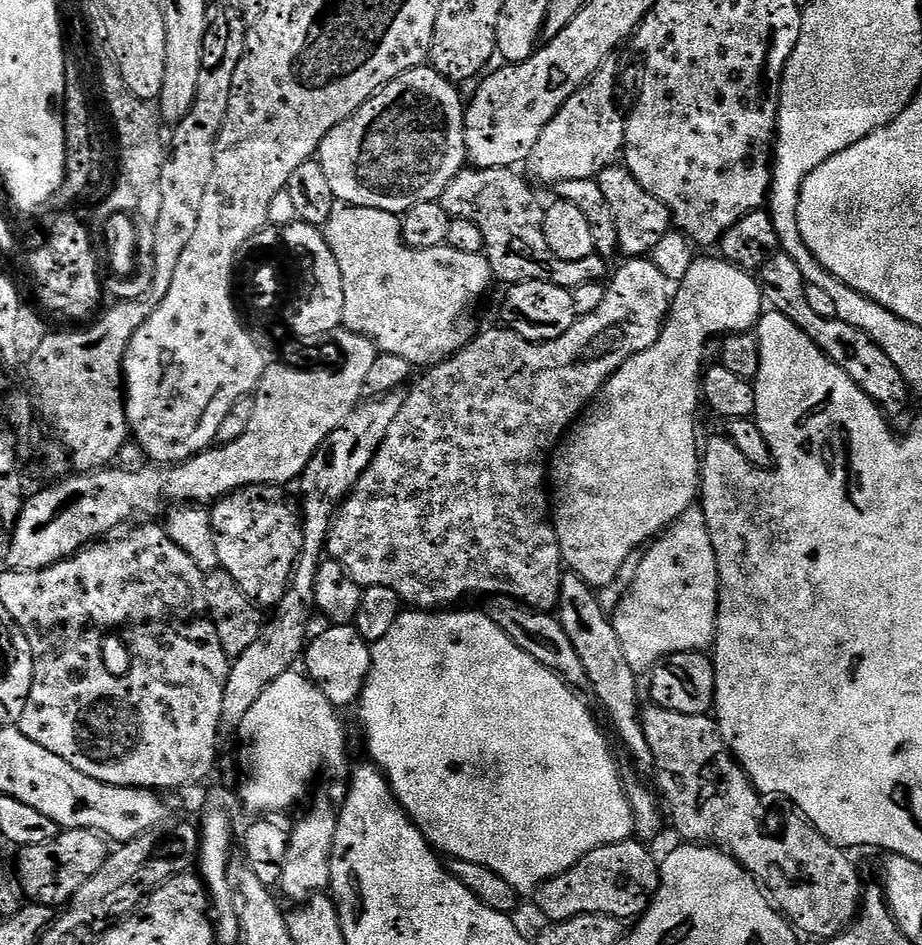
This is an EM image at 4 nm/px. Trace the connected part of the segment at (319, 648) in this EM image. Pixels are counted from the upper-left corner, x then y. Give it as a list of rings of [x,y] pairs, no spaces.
[[[351,623],[332,624],[321,636],[313,635],[302,657],[307,675],[317,688],[321,689],[328,700],[337,706],[355,705],[368,683],[372,673],[373,645]]]

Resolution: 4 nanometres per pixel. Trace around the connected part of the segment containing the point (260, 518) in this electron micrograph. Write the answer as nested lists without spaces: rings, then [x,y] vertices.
[[[251,484],[222,497],[211,505],[212,532],[216,536],[216,558],[219,567],[232,576],[255,604],[265,610],[275,609],[282,602],[290,585],[300,552],[304,548],[304,525],[301,513],[288,501],[283,487],[274,484]]]

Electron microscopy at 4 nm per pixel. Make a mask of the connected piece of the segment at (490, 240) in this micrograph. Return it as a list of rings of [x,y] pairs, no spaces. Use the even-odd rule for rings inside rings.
[[[466,166],[454,177],[450,186],[446,186],[446,190],[440,195],[439,204],[449,212],[451,217],[457,220],[469,220],[478,225],[484,234],[484,247],[488,261],[492,263],[492,271],[499,281],[505,280],[505,285],[511,286],[531,280],[549,280],[554,282],[554,286],[574,290],[578,286],[586,286],[586,282],[599,284],[607,281],[610,268],[608,272],[609,261],[605,257],[593,254],[581,260],[563,260],[549,250],[544,233],[545,205],[540,204],[539,194],[528,185],[529,177],[525,176],[516,168]]]

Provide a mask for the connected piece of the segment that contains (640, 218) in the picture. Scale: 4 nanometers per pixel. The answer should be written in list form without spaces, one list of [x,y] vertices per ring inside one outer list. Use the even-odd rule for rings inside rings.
[[[613,166],[602,170],[599,174],[602,194],[606,194],[606,202],[610,202],[610,210],[614,210],[614,220],[618,226],[620,238],[619,251],[628,258],[644,258],[653,248],[662,242],[662,238],[673,231],[672,211],[642,188],[634,174],[624,166]]]

